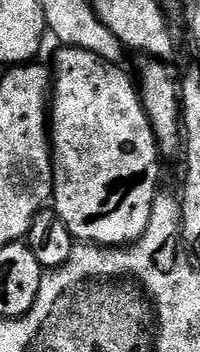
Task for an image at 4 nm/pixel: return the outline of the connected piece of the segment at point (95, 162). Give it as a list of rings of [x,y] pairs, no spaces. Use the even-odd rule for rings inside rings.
[[[68,47],[58,48],[57,58],[51,64],[51,152],[53,155],[53,196],[52,208],[67,223],[74,239],[81,243],[91,245],[103,245],[106,247],[124,247],[132,245],[139,240],[147,231],[147,223],[151,223],[151,211],[155,199],[159,195],[157,184],[161,181],[161,165],[157,162],[159,146],[157,136],[153,133],[153,124],[145,114],[145,105],[141,102],[138,86],[124,73],[120,64],[103,59],[86,49],[71,49]]]

